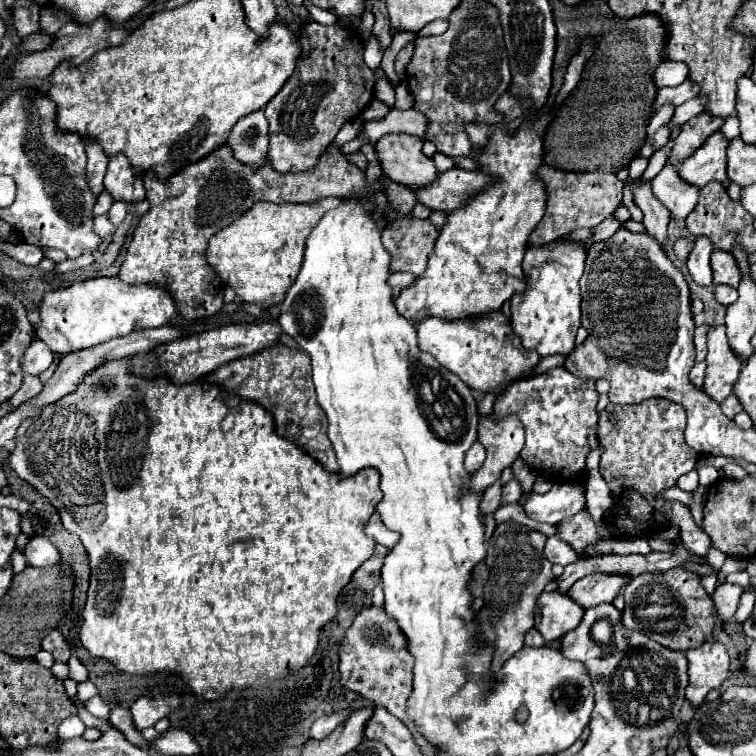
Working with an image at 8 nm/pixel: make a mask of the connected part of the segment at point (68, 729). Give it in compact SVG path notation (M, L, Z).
M69 716L67 720L63 720L57 728L59 738L79 738L85 732L85 724L79 720L79 716Z

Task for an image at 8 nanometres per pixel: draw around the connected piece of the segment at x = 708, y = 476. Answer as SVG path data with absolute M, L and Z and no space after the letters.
M701 466L697 472L699 472L699 484L715 484L719 480L719 470L713 466Z

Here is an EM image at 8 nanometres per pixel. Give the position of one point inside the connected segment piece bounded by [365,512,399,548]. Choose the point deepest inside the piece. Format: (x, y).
(376, 529)

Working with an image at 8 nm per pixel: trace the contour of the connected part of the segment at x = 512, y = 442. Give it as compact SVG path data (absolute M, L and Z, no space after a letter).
M487 416L479 422L479 442L487 450L487 460L481 470L471 476L471 488L475 492L489 488L501 478L501 472L517 460L525 444L525 430L517 416L505 416L505 420Z

